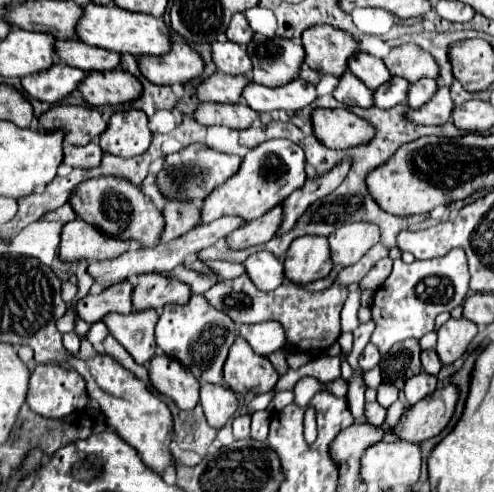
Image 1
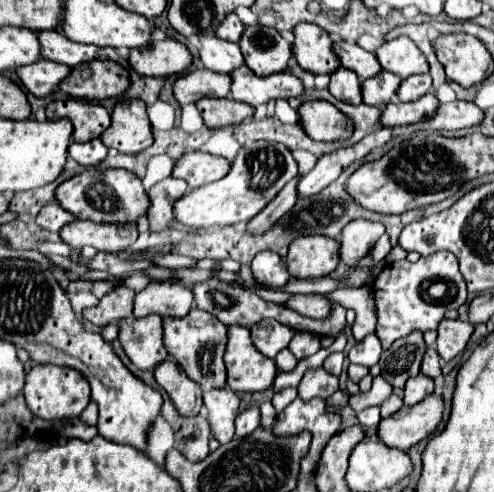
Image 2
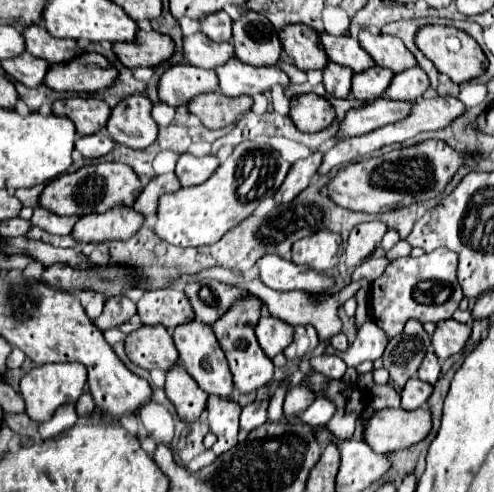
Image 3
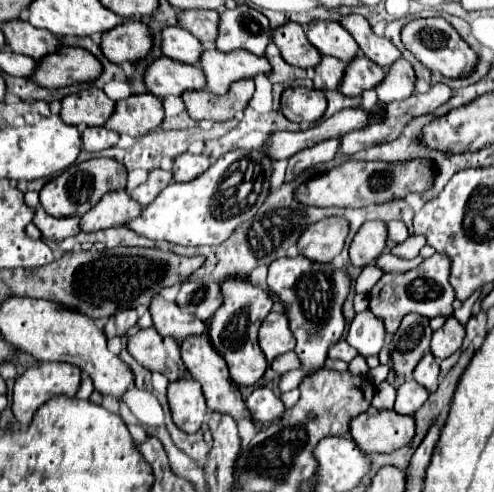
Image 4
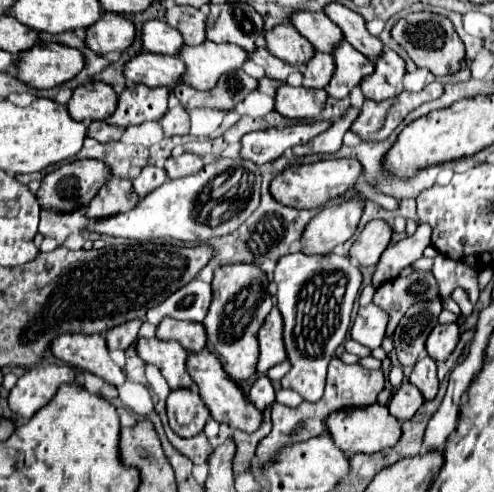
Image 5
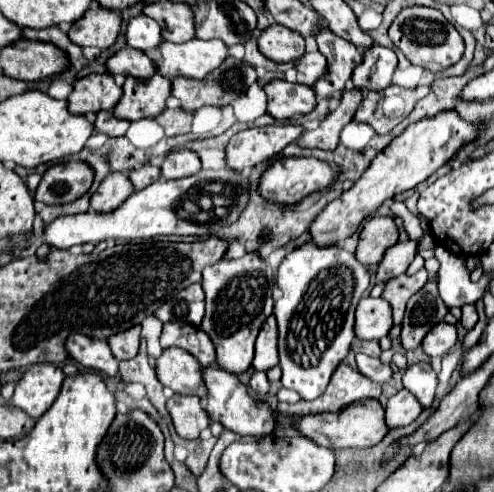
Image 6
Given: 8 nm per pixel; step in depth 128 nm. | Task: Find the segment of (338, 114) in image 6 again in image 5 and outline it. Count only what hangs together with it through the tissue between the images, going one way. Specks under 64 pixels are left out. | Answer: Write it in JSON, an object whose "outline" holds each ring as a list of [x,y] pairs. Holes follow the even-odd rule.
{"outline":[[[350,106],[350,110],[346,112],[346,116],[338,118],[338,120],[334,122],[334,126],[328,128],[328,132],[322,132],[320,136],[312,138],[312,140],[310,140],[308,144],[304,144],[304,146],[296,146],[296,148],[292,150],[294,156],[300,158],[300,156],[320,154],[320,152],[324,152],[324,154],[334,154],[334,152],[338,152],[338,150],[342,148],[342,138],[344,138],[344,134],[348,132],[348,128],[352,126],[352,122],[356,120],[356,116],[358,116],[358,110]]]}

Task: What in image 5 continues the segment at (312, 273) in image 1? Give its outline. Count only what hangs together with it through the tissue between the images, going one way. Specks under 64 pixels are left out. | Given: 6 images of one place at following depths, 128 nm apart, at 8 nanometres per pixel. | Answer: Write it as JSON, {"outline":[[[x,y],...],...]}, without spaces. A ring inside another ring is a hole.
{"outline":[[[348,200],[338,206],[324,206],[306,226],[300,244],[304,254],[326,256],[338,244],[344,244],[354,232],[362,216],[360,200]]]}

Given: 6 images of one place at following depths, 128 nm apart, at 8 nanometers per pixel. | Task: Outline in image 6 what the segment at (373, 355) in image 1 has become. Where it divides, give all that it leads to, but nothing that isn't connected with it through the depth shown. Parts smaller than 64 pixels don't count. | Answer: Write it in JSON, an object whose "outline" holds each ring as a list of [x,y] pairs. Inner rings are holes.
{"outline":[[[364,296],[356,308],[354,332],[360,340],[380,340],[392,328],[392,308],[382,298]]]}

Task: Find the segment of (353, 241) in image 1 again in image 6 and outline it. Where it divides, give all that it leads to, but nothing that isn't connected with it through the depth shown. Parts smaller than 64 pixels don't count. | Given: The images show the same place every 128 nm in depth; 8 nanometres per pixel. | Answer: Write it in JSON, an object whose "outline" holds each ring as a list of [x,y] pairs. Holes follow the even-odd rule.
{"outline":[[[372,216],[364,222],[358,246],[356,246],[356,258],[364,266],[376,266],[386,248],[394,246],[398,242],[398,228],[394,224],[394,218],[390,216]]]}

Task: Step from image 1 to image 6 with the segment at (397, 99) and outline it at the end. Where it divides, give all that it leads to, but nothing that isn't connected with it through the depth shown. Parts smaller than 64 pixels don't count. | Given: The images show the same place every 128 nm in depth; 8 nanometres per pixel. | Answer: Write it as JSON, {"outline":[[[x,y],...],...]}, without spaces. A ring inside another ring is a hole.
{"outline":[[[328,28],[316,36],[316,42],[318,50],[328,60],[328,76],[314,84],[316,94],[320,98],[328,98],[336,92],[344,92],[344,86],[350,80],[354,68],[362,64],[362,52],[354,44],[348,44],[348,40],[338,38]]]}

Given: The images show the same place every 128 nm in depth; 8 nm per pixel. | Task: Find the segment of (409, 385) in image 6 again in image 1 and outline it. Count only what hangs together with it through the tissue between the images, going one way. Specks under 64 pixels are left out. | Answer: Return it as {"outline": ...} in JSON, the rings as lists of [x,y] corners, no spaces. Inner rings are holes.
{"outline":[[[422,350],[422,366],[428,374],[438,374],[442,368],[442,362],[434,350]]]}

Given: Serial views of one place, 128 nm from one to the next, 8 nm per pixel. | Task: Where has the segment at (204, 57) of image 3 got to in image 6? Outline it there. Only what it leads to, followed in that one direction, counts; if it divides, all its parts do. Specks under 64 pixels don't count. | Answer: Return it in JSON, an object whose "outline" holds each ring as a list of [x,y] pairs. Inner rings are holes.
{"outline":[[[140,14],[130,20],[126,30],[126,42],[136,50],[144,50],[144,52],[156,50],[164,42],[162,28],[160,24],[156,24],[156,20]]]}

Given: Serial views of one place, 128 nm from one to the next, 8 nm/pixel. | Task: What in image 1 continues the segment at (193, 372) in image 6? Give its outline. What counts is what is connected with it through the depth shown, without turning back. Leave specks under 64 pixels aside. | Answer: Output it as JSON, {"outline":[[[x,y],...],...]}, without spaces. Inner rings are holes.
{"outline":[[[148,308],[144,312],[130,314],[108,314],[104,316],[104,324],[110,334],[130,352],[136,364],[146,364],[156,354],[154,342],[154,326],[158,322],[158,314]]]}

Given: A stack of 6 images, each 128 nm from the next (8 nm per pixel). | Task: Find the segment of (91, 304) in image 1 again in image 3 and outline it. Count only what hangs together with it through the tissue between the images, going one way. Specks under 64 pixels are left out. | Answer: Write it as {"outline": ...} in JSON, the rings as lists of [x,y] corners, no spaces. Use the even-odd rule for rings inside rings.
{"outline":[[[126,294],[112,296],[106,300],[102,314],[94,320],[94,326],[100,330],[116,328],[116,326],[124,324],[134,314],[136,314],[136,302],[134,300],[130,300]]]}

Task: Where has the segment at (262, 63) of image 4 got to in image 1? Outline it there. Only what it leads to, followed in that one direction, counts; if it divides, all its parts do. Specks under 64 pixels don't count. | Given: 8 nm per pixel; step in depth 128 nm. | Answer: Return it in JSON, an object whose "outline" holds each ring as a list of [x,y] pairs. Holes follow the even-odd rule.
{"outline":[[[296,78],[292,84],[286,84],[284,88],[268,88],[252,82],[248,88],[244,88],[242,98],[252,110],[262,114],[262,112],[274,112],[274,110],[298,112],[310,106],[318,98],[318,94],[314,84],[302,78]]]}

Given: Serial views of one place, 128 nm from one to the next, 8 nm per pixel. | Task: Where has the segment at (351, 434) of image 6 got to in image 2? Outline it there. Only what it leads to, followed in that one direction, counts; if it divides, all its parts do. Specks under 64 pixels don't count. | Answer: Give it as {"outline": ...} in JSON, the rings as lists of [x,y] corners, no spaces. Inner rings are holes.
{"outline":[[[440,394],[424,398],[416,406],[402,406],[390,418],[378,424],[378,436],[384,444],[398,450],[408,450],[424,438],[430,438],[444,416],[444,400]]]}

